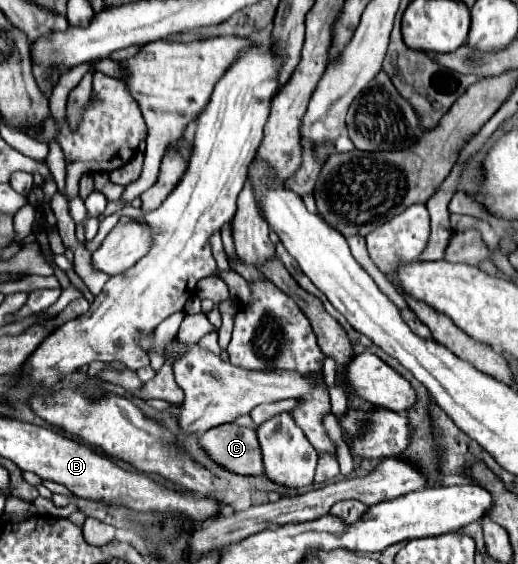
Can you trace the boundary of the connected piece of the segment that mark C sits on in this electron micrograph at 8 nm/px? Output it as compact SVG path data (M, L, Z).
M219 425L199 437L199 447L211 461L237 475L263 475L257 433L239 425Z

